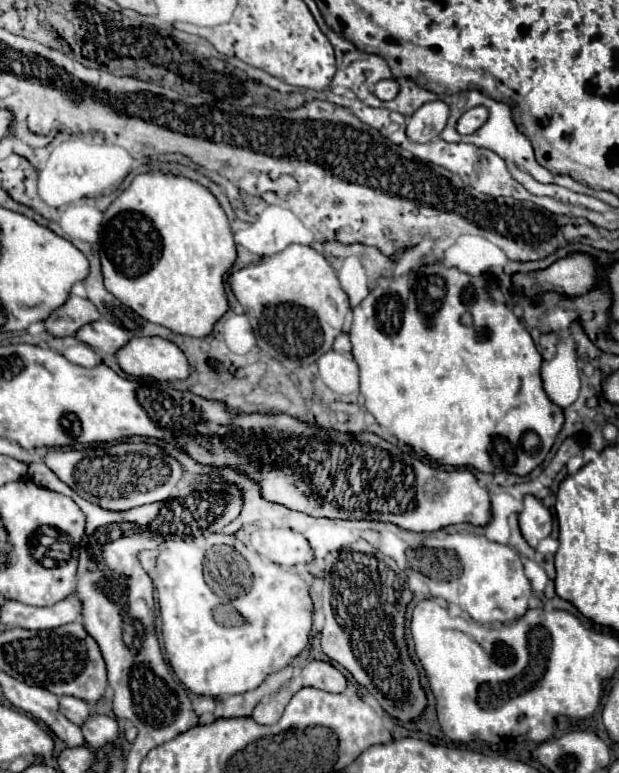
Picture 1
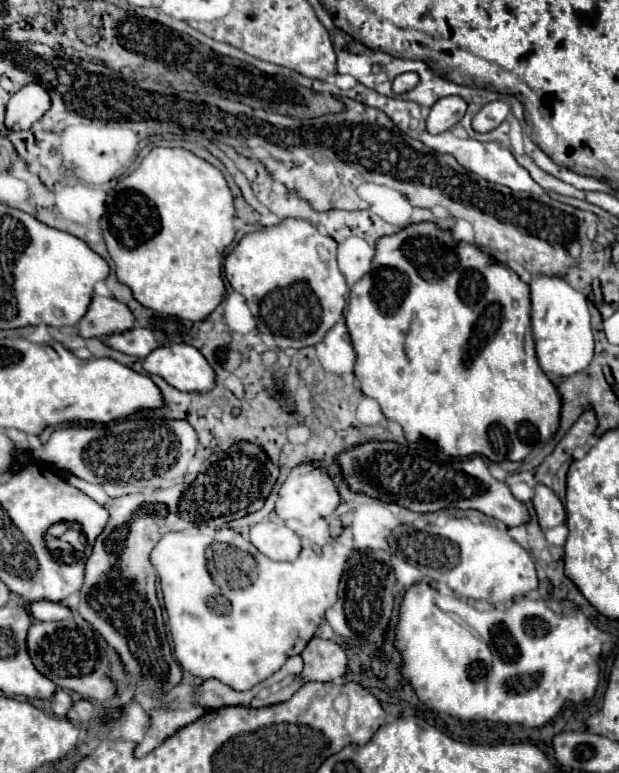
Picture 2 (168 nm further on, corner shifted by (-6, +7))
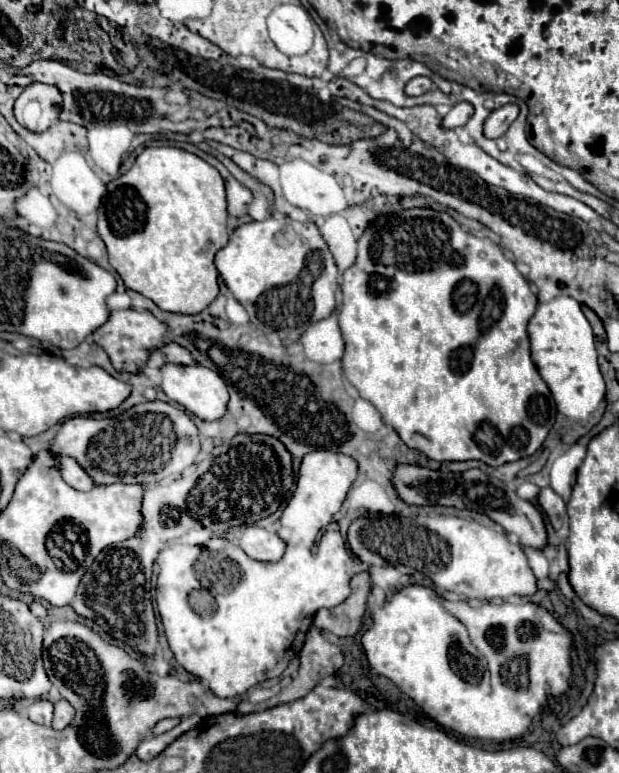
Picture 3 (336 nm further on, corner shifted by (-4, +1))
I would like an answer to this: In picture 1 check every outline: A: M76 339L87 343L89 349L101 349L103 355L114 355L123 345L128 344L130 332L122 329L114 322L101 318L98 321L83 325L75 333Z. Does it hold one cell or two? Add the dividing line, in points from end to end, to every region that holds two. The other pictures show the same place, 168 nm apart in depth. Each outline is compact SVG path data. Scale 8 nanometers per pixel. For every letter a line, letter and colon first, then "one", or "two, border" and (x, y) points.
A: one

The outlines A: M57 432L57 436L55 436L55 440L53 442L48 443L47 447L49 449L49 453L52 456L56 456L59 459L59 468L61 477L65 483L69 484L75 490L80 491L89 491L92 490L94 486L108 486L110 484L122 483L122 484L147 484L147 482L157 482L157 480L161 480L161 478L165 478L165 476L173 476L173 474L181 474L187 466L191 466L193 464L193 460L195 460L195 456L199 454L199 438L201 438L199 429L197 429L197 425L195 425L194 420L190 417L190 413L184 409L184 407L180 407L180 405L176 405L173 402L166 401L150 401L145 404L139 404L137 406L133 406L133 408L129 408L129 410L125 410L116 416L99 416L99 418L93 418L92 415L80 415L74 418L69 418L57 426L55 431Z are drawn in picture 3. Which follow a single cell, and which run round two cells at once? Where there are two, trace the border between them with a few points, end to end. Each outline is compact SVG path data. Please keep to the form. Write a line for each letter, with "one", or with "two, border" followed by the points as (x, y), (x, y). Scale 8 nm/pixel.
A: two, border (59, 460), (64, 456), (72, 457), (95, 485)

